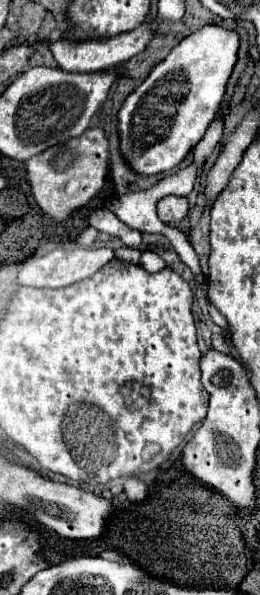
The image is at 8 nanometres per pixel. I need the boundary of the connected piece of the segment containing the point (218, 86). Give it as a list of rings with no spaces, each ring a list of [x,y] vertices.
[[[206,25],[184,37],[128,95],[118,111],[120,153],[138,177],[172,171],[204,137],[220,111],[238,45],[234,31],[220,25]]]

